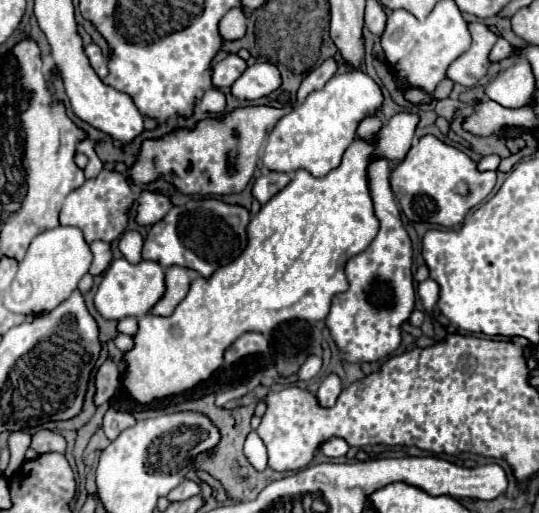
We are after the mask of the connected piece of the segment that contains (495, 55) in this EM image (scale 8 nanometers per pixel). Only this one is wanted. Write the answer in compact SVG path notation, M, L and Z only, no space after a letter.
M488 26L496 36L498 36L498 40L496 40L496 44L494 44L494 48L490 50L490 60L492 62L500 62L502 58L506 58L506 56L510 56L510 54L514 54L514 48L502 38L502 34L500 34L500 30L496 28L496 26Z

